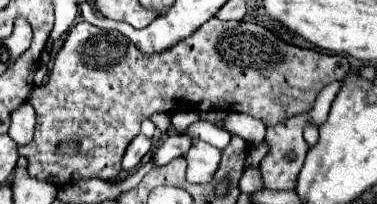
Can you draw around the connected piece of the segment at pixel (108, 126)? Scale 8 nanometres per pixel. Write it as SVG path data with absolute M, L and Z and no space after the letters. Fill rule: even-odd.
M210 18L200 30L196 30L196 34L192 34L192 38L178 42L164 54L154 54L152 58L144 58L118 30L100 30L88 22L80 22L68 32L64 46L58 50L50 80L44 86L34 88L28 96L28 102L36 110L36 132L32 142L20 146L18 152L28 160L28 172L34 178L52 182L58 188L74 184L82 178L114 182L122 170L120 160L128 142L140 132L140 122L154 112L174 114L180 110L182 100L182 112L208 112L212 108L242 112L258 118L270 128L286 118L308 112L314 106L318 92L334 80L344 80L346 72L346 56L330 56L316 50L296 48L254 22L222 22L218 18ZM68 140L78 142L76 156L82 156L82 160L68 160L68 156L58 152L58 146Z

